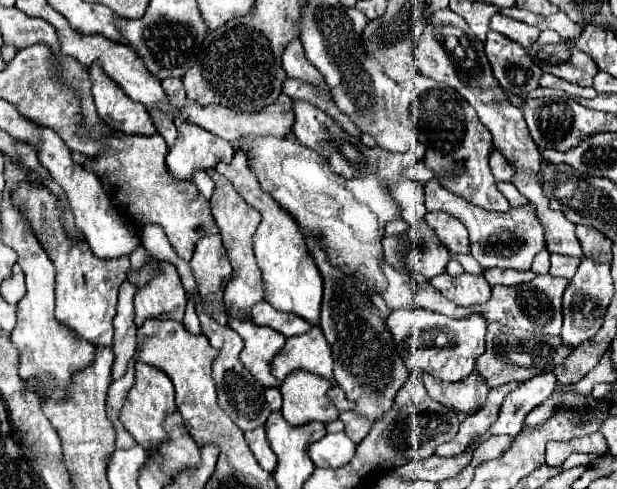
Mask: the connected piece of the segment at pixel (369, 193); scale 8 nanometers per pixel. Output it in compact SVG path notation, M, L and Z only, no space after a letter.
M240 136L238 146L244 148L244 152L250 158L250 168L258 176L258 182L264 192L268 192L294 220L308 228L308 232L316 232L320 240L324 240L324 248L328 248L328 260L332 264L340 264L348 276L356 276L360 272L364 276L364 282L368 284L368 292L380 294L384 290L384 272L380 272L380 260L382 260L382 246L380 240L384 238L384 226L386 222L402 216L402 208L388 196L388 190L378 182L378 176L372 174L370 178L360 180L346 180L338 174L334 174L328 166L328 160L318 156L314 150L304 148L294 138L274 138L274 136Z

